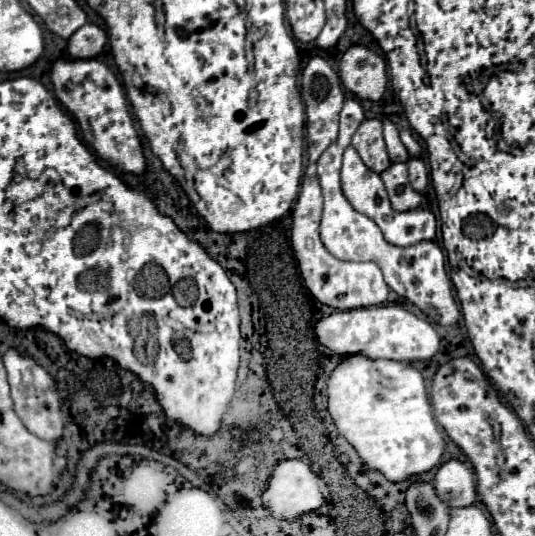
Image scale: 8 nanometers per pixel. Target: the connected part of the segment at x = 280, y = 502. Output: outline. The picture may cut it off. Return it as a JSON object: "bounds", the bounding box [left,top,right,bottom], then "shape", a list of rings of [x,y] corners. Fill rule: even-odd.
{"bounds":[262,460,326,520],"shape":[[[284,460],[276,466],[268,480],[268,488],[262,494],[264,508],[268,508],[276,518],[292,520],[300,514],[306,514],[310,510],[316,510],[322,506],[326,496],[320,490],[320,478],[310,470],[310,466],[304,460]]]}

